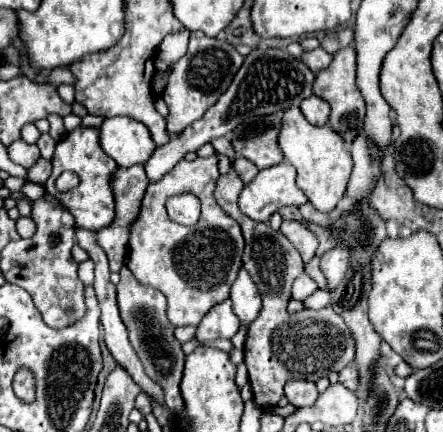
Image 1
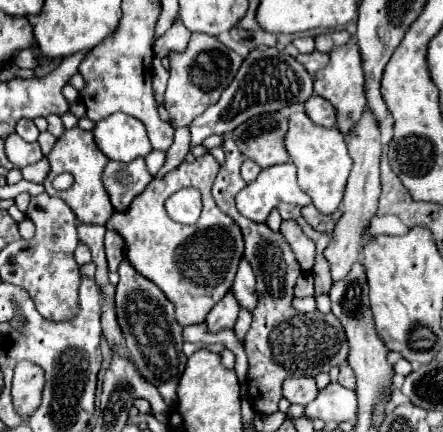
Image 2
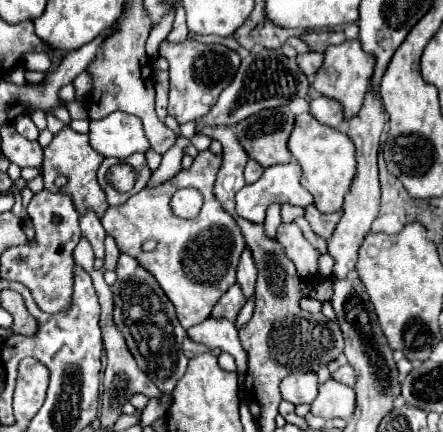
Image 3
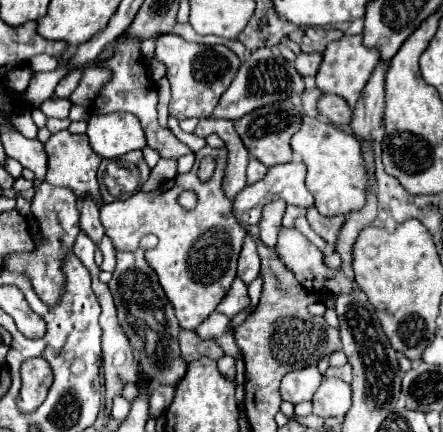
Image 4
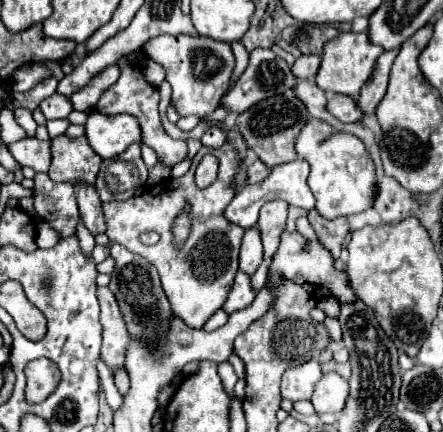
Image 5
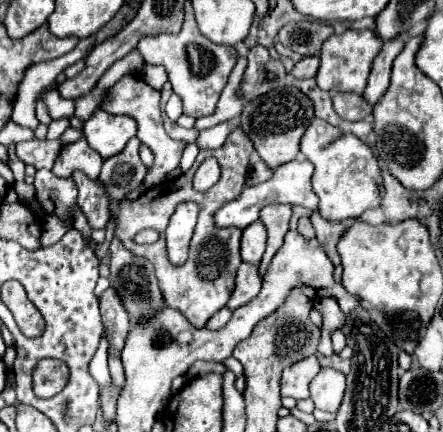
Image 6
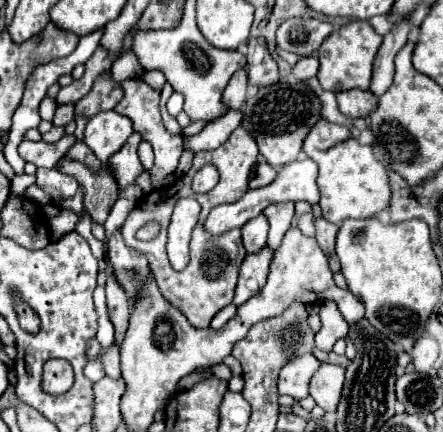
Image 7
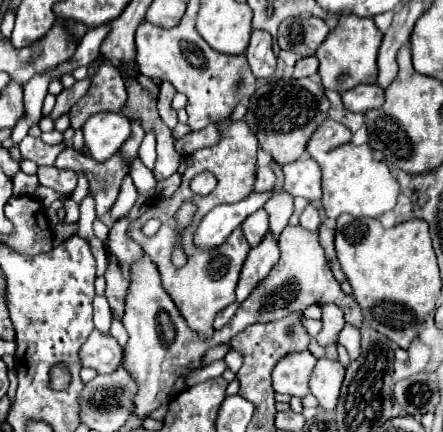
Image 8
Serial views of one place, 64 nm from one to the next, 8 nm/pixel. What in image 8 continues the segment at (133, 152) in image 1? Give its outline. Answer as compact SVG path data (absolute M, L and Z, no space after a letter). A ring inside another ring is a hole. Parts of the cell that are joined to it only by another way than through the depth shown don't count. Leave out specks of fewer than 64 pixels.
M100 112L82 126L84 144L96 162L108 160L130 136L130 120L120 112Z

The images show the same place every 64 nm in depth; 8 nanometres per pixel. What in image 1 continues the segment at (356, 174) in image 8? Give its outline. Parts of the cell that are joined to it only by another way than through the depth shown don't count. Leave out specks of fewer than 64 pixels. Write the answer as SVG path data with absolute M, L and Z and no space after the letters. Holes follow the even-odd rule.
M288 108L282 116L282 130L278 136L284 160L292 164L298 172L296 184L306 192L308 200L320 210L330 212L336 208L338 200L346 194L348 176L352 172L352 158L344 140L326 124L312 126L300 112L300 108Z

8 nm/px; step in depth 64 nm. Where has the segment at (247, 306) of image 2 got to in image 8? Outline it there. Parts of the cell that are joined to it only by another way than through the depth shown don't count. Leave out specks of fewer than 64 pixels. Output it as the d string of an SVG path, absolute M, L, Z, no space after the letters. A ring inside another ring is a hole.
M258 210L252 216L248 216L242 224L242 232L250 248L254 248L268 234L268 214L264 210Z

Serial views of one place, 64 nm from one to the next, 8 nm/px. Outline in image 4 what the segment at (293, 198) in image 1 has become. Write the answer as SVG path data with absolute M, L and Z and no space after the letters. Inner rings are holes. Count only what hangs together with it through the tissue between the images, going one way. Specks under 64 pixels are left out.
M288 162L288 164L272 166L260 182L256 182L252 186L246 186L236 196L236 200L234 200L234 216L236 216L236 220L240 224L258 224L260 216L262 216L262 208L266 206L266 202L272 202L272 200L278 200L278 198L282 198L286 204L310 208L314 204L314 198L308 192L308 188L304 186L304 176L306 176L306 166L302 162Z

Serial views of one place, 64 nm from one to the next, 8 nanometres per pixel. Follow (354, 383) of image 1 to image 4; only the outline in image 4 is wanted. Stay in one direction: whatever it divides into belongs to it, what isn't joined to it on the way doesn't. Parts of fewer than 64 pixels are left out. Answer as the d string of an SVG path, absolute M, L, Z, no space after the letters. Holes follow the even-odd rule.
M344 364L342 368L328 368L328 374L326 376L336 376L336 378L342 378L344 382L352 382L352 366L350 364Z

